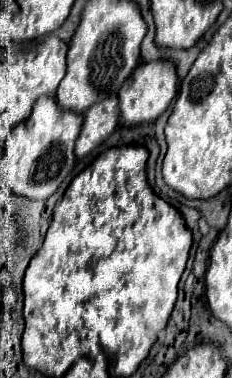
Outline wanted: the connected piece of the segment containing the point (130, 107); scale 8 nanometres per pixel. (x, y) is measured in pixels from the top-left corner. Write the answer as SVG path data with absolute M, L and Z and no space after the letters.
M151 61L151 63L141 63L131 75L129 81L119 91L119 111L121 111L121 123L131 127L139 123L149 123L155 121L175 99L177 95L177 73L175 65L171 61Z

